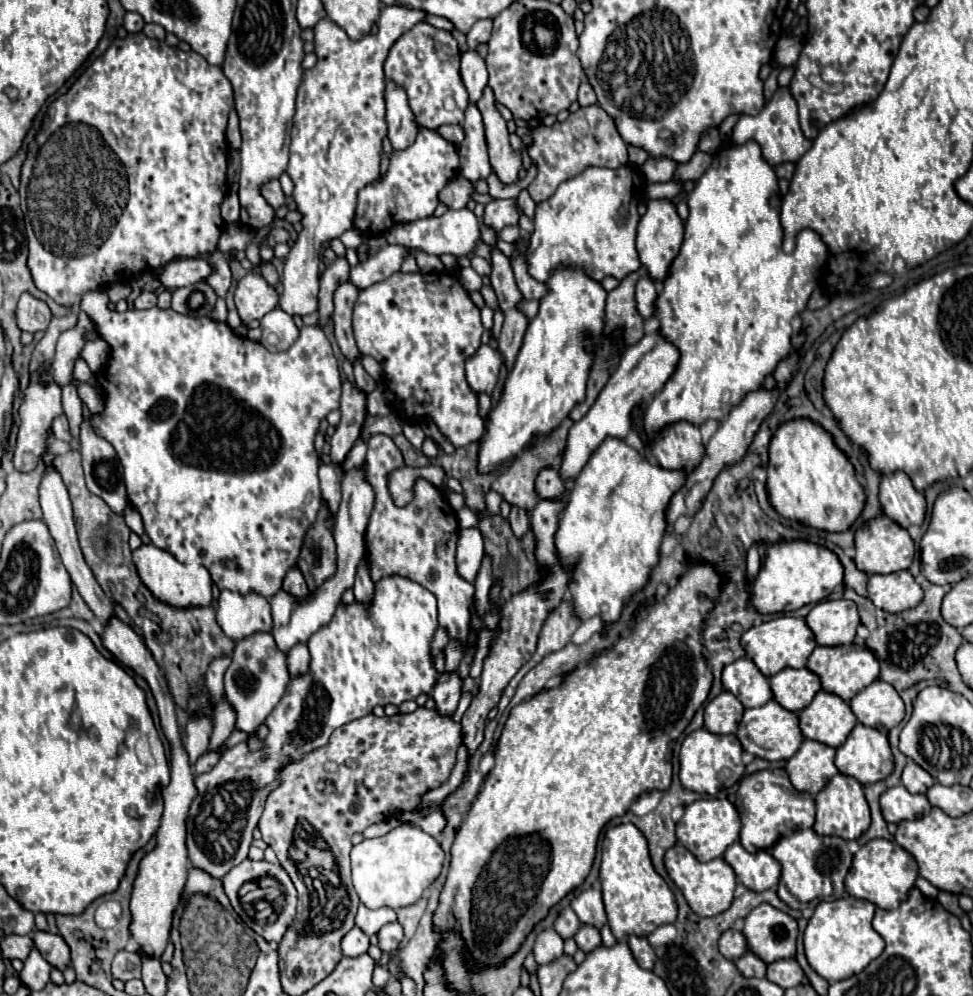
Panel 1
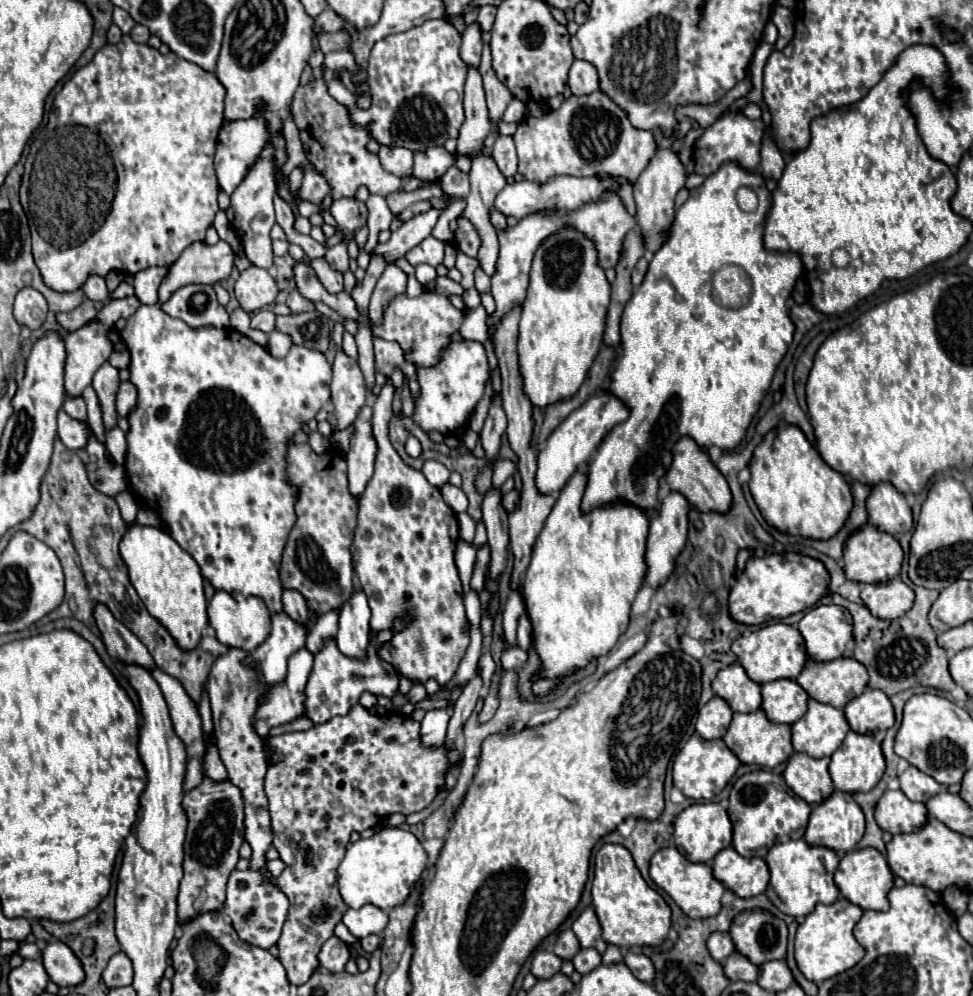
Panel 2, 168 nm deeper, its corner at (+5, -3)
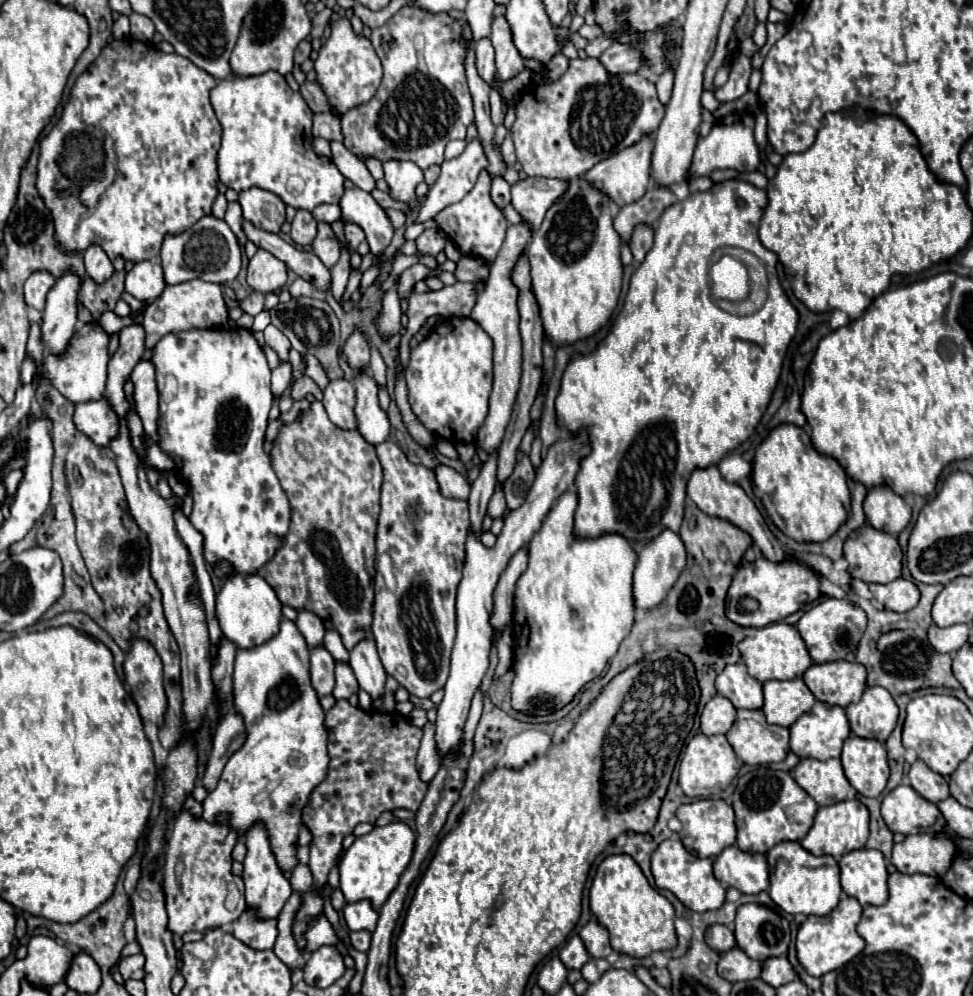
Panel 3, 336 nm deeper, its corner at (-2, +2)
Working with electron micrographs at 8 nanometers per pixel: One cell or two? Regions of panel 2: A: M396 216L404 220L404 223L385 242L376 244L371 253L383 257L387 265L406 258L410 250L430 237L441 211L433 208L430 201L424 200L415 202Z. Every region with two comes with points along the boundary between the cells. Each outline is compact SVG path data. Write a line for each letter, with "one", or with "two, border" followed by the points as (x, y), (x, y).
A: two, border (433, 208), (426, 212), (420, 212), (404, 222)

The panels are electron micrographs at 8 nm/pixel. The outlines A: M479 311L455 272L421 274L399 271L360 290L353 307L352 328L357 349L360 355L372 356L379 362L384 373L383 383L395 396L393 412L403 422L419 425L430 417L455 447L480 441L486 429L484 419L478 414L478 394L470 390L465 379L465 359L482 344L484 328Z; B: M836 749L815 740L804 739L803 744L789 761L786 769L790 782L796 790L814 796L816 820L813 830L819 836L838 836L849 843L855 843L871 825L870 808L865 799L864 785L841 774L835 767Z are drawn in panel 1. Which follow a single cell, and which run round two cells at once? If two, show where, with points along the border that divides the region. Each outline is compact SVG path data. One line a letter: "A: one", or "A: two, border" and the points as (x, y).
A: one
B: two, border (840, 773), (837, 773), (814, 797)

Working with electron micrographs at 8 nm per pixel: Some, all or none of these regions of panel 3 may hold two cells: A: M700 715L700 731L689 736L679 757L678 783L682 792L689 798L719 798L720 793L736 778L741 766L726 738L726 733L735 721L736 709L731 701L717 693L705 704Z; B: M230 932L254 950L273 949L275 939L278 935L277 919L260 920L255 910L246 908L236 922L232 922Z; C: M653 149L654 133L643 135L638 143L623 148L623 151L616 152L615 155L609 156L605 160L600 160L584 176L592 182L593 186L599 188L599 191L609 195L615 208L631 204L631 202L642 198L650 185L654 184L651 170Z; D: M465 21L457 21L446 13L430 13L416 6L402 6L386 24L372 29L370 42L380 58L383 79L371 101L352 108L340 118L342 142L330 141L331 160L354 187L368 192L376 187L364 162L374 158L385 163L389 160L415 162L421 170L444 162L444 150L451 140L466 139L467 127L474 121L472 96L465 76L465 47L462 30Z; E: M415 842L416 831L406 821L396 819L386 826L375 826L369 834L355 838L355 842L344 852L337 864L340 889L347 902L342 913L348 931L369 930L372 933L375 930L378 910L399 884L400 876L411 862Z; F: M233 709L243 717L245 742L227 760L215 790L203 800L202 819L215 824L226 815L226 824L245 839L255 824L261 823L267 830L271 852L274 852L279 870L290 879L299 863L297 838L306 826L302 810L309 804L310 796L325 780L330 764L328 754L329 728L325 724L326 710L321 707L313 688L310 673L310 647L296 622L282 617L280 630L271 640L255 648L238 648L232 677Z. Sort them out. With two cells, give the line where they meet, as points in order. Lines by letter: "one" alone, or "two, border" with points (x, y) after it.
A: two, border (699, 732), (706, 735), (725, 735)
B: one
C: one
D: two, border (342, 140), (342, 143), (363, 162)
E: two, border (347, 903), (366, 899), (377, 911)
F: one

